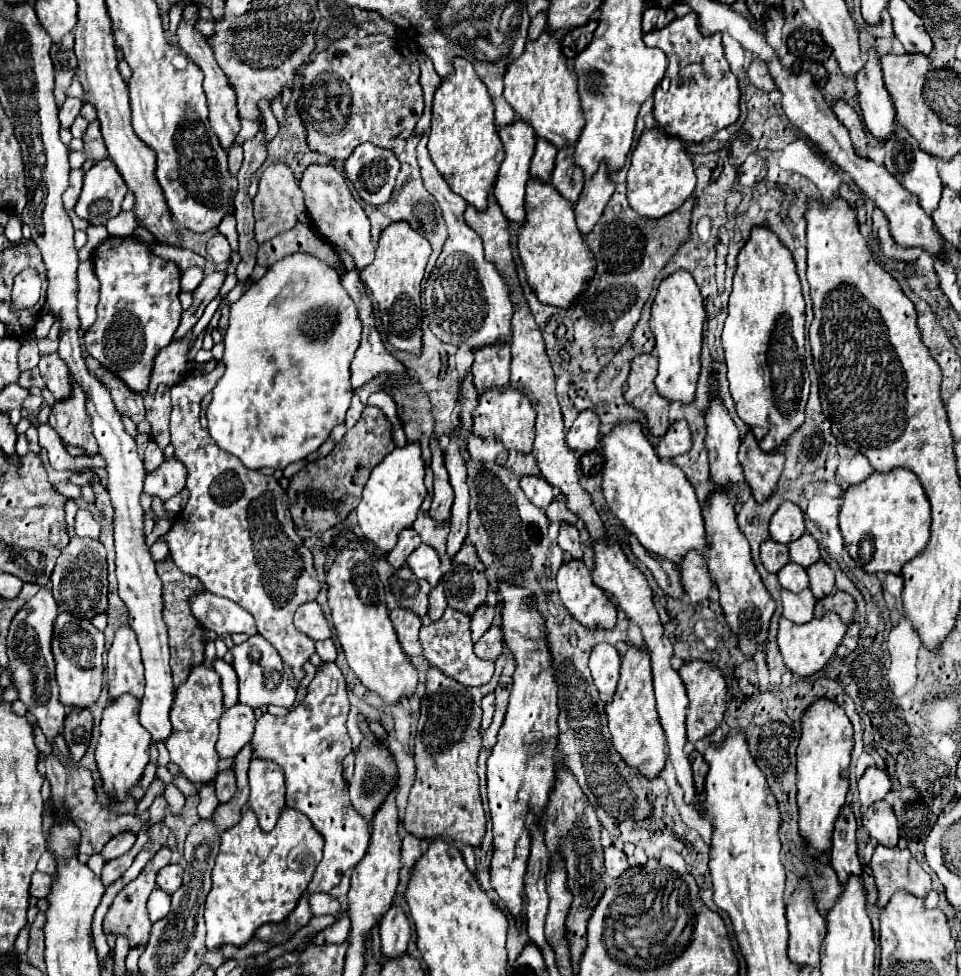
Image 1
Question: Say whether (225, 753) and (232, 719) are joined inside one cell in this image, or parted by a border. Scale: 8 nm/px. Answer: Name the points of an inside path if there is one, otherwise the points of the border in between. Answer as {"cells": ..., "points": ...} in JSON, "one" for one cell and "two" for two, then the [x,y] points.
{"cells":"one","points":[[233,736]]}

